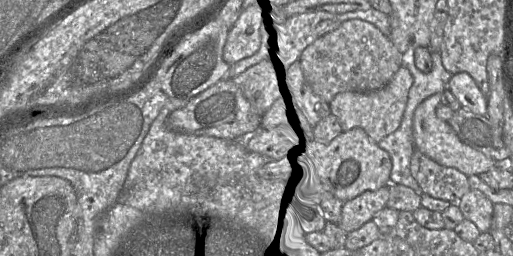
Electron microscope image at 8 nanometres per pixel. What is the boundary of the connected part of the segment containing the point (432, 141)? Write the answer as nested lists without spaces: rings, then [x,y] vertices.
[[[438,92],[429,96],[414,111],[413,141],[415,148],[439,164],[455,168],[467,176],[478,175],[490,170],[496,165],[496,162],[463,143],[449,123],[437,117],[436,108],[442,101],[442,93]]]

